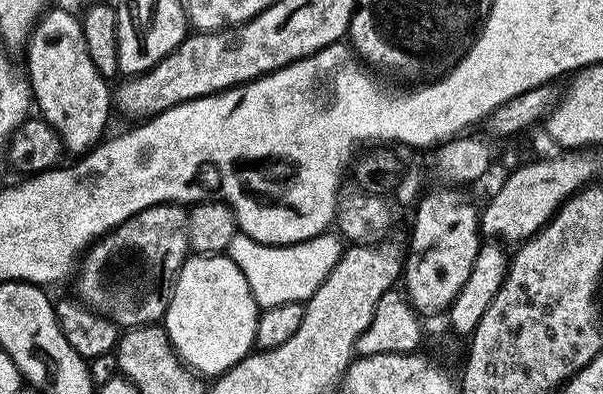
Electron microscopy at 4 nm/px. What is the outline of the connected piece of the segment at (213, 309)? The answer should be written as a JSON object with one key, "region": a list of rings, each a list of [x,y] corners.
{"region":[[[227,253],[193,254],[184,260],[172,287],[170,305],[162,326],[168,332],[172,347],[182,362],[204,377],[215,377],[228,371],[253,350],[258,308],[242,277]]]}

